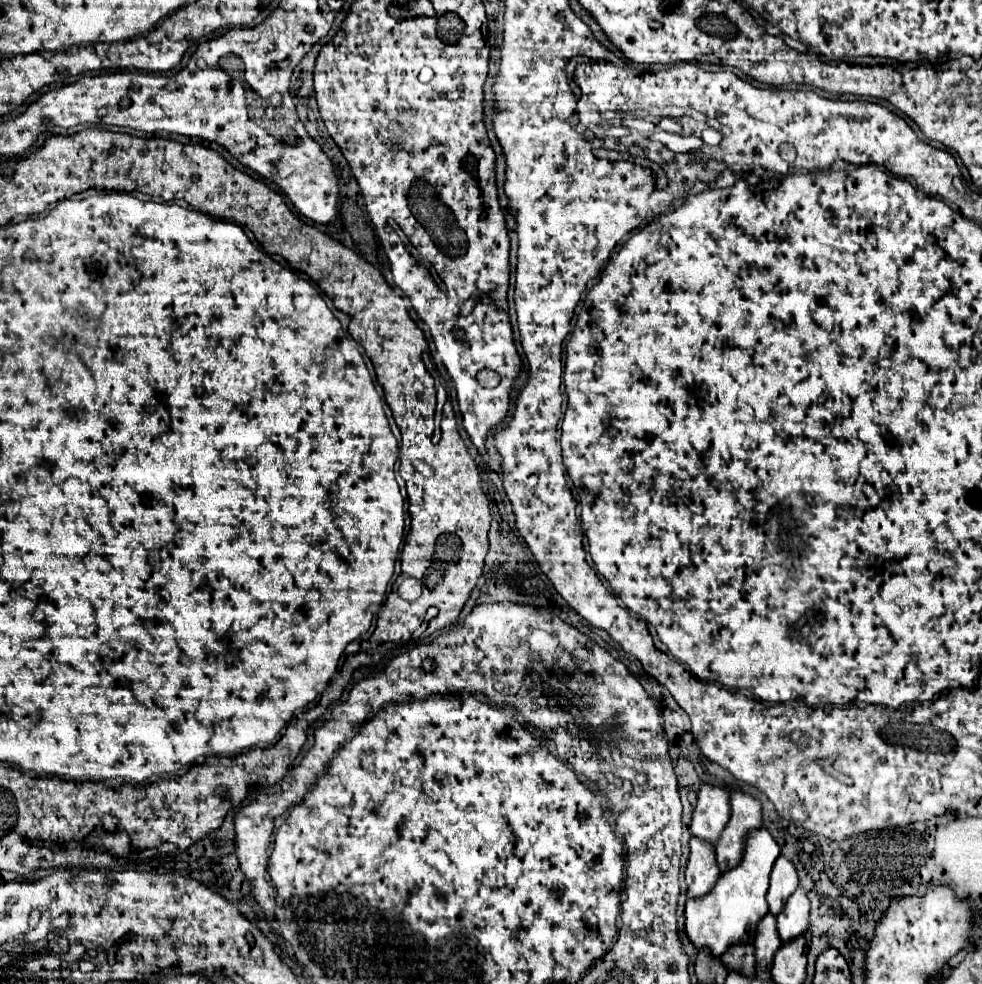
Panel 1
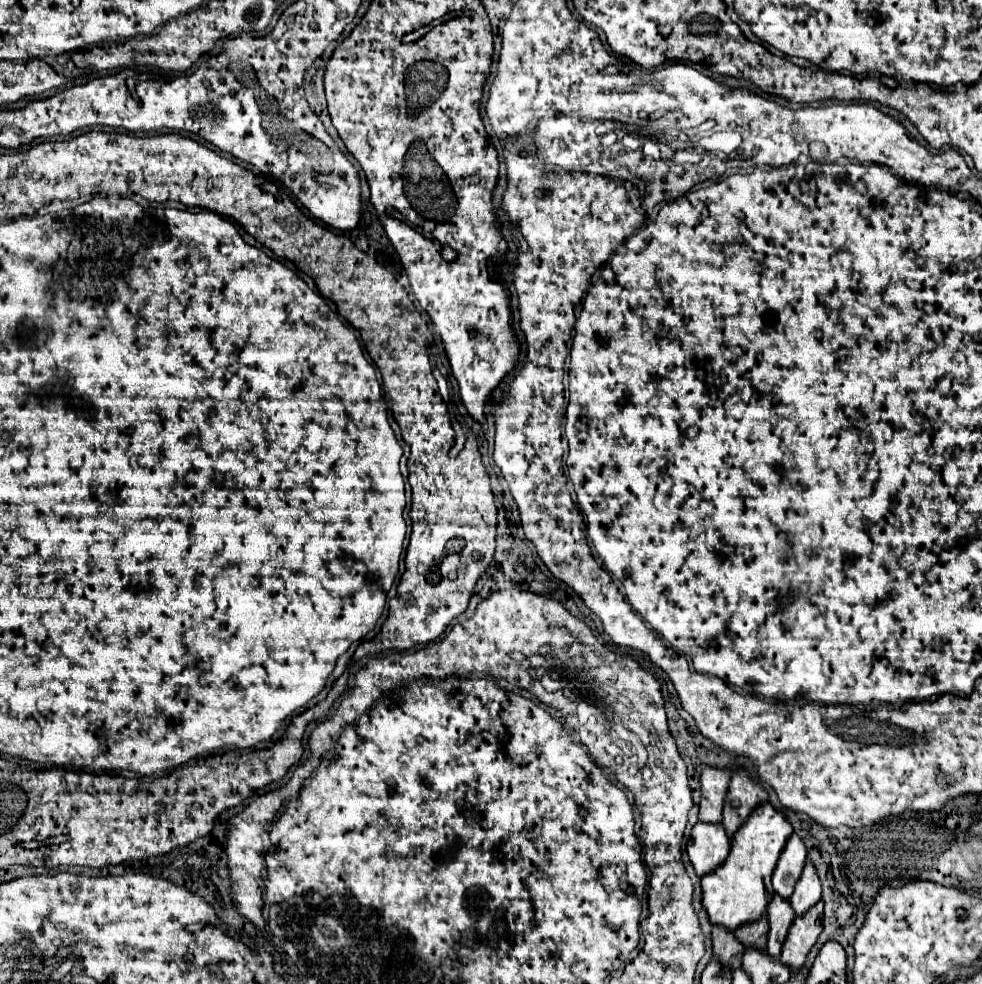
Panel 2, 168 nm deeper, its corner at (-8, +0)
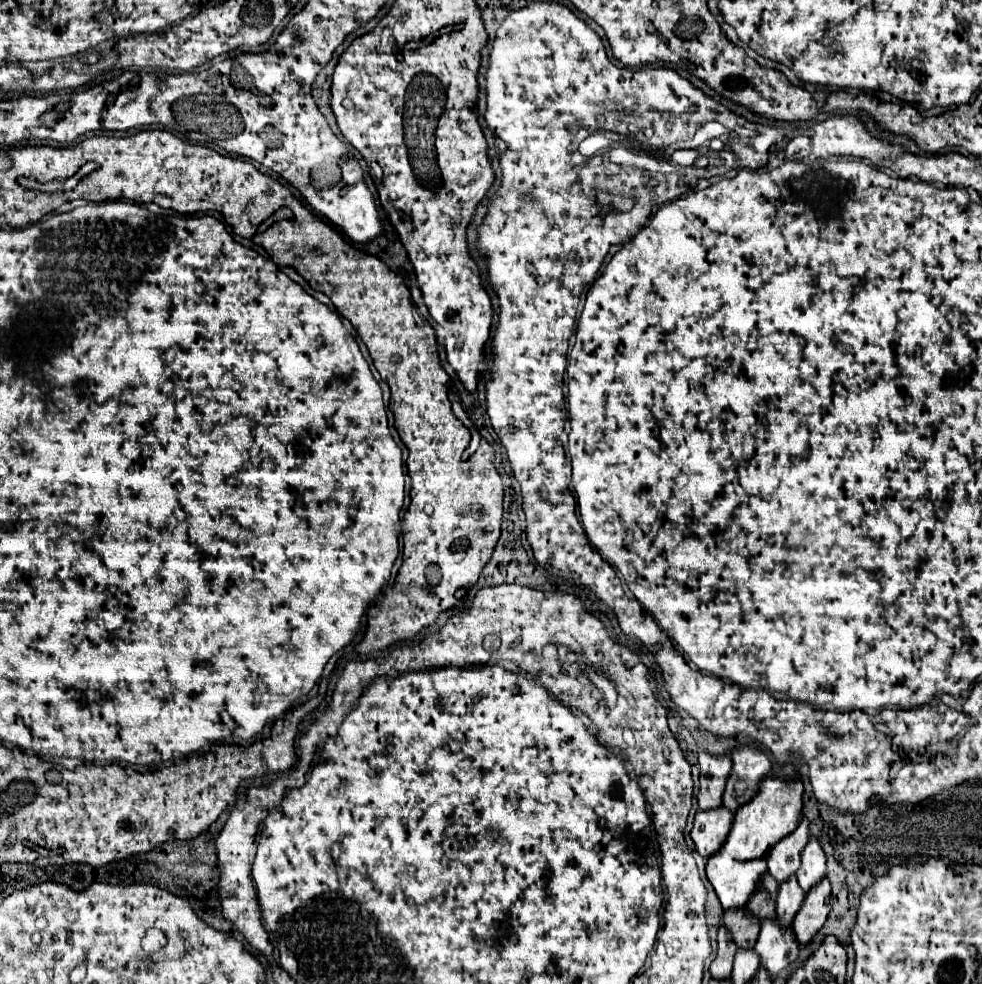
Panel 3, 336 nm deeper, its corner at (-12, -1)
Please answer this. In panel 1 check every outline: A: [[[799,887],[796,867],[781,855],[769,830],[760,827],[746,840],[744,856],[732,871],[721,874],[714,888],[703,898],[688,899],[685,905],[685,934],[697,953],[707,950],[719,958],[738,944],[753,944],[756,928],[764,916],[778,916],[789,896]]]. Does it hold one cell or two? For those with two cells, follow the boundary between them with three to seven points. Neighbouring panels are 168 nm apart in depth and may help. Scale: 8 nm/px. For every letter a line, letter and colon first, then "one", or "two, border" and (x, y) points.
A: two, border (780, 854), (773, 862), (769, 873), (766, 891), (769, 913)

